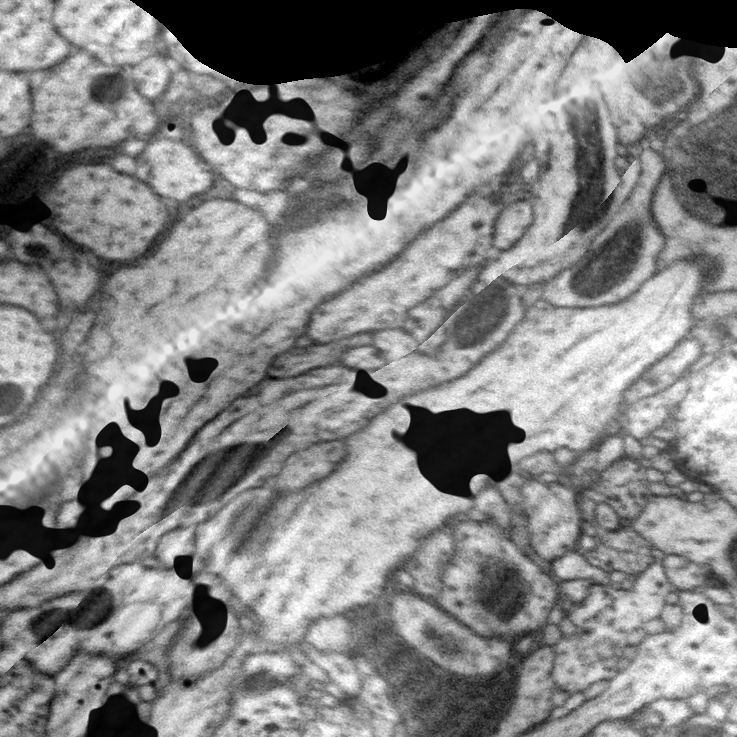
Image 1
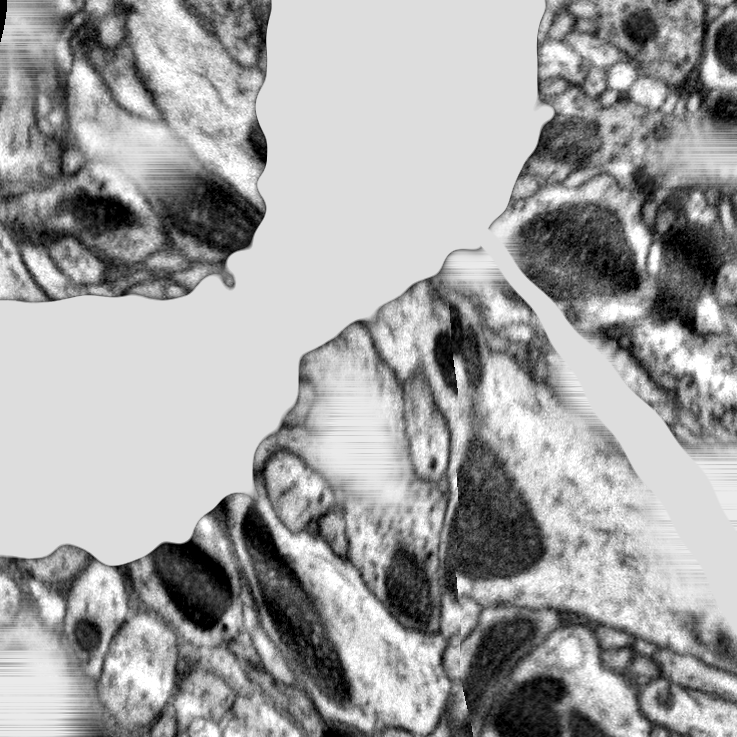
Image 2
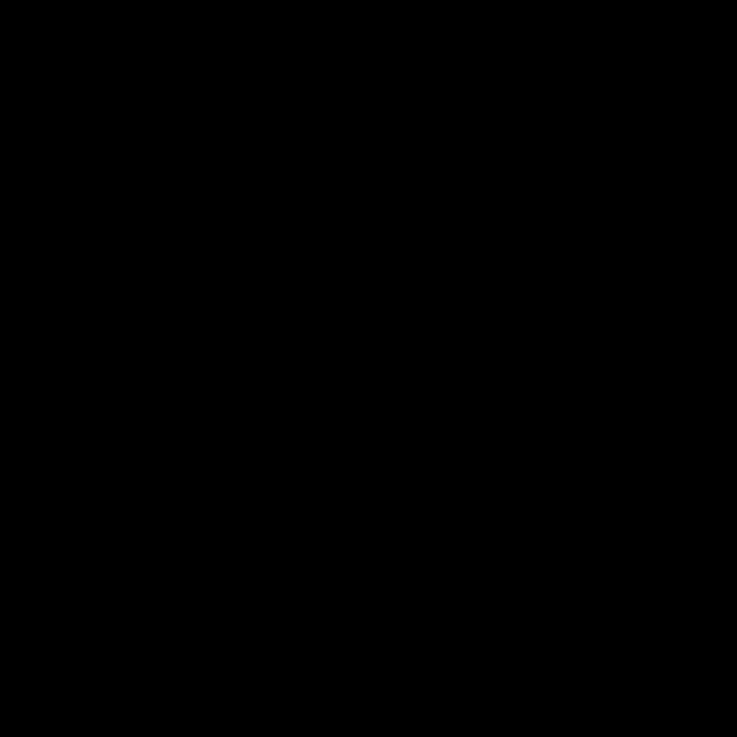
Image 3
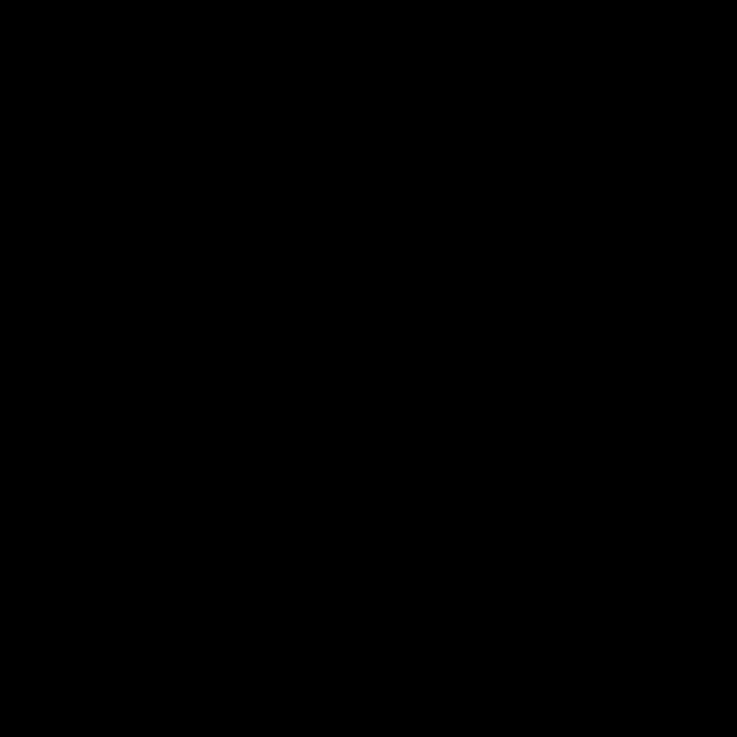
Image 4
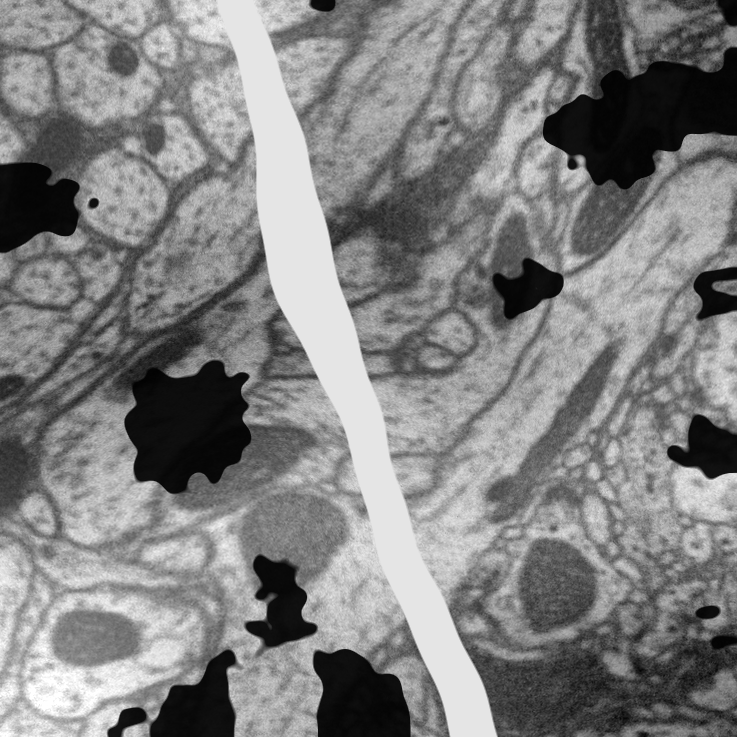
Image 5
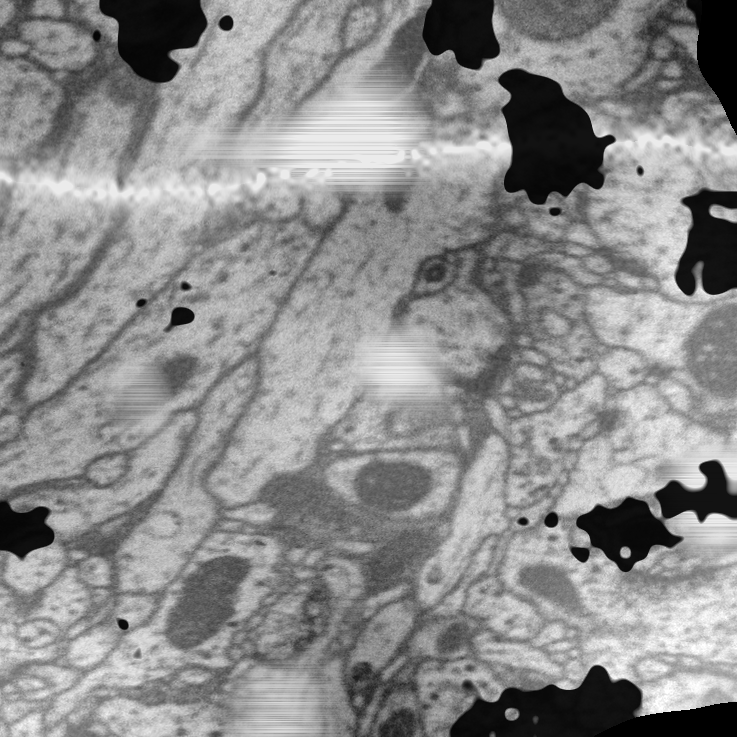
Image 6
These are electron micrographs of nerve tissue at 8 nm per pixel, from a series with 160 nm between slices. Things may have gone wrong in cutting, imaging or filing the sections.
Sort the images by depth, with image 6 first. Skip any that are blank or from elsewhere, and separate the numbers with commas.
6, 1, 5, 2

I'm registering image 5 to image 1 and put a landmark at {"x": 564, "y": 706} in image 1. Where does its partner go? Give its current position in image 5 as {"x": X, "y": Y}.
{"x": 639, "y": 683}

